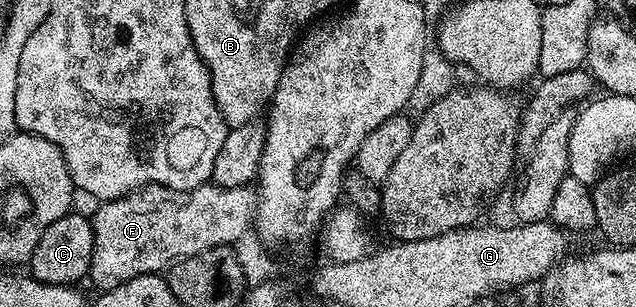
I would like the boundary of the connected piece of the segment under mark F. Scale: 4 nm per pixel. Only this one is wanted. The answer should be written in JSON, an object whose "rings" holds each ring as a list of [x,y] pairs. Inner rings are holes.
{"rings":[[[206,183],[194,189],[168,189],[165,185],[144,185],[142,189],[128,193],[125,197],[117,197],[114,201],[106,201],[98,204],[96,207],[98,208],[97,214],[92,214],[91,217],[93,230],[95,231],[95,251],[91,255],[91,267],[89,268],[88,280],[90,282],[94,281],[99,287],[98,290],[104,291],[119,287],[139,275],[147,275],[148,273],[160,274],[162,271],[168,270],[174,262],[180,261],[181,258],[199,255],[209,248],[219,247],[220,245],[232,246],[245,232],[250,232],[255,208],[255,193],[254,190],[249,187],[244,189],[228,189],[227,187],[219,187],[212,183]]]}

